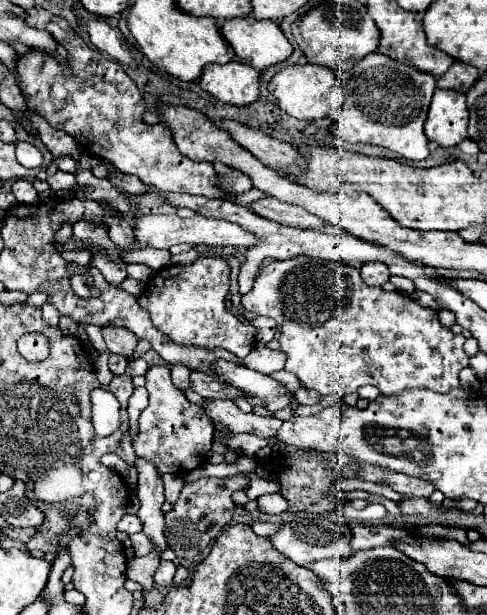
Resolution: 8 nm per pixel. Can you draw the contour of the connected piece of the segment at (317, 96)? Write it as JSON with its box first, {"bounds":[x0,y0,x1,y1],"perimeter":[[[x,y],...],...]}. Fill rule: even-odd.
{"bounds":[268,64,338,120],"perimeter":[[[290,64],[282,68],[268,84],[268,92],[278,100],[278,106],[288,112],[290,116],[298,120],[316,120],[328,116],[330,104],[328,104],[328,94],[330,90],[338,86],[338,78],[334,72],[326,66],[316,66],[316,64]]]}

